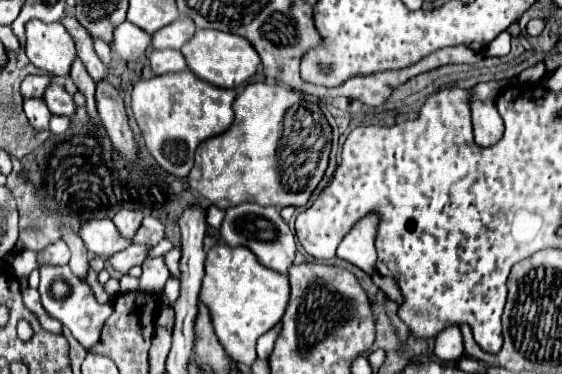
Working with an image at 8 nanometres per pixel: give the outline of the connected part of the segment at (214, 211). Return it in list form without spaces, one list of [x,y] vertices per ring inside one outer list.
[[[210,206],[207,209],[206,223],[208,224],[208,226],[210,225],[211,227],[219,229],[224,217],[225,217],[224,210],[221,210],[215,206]]]

